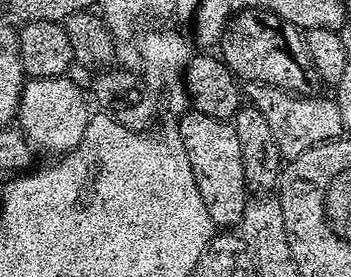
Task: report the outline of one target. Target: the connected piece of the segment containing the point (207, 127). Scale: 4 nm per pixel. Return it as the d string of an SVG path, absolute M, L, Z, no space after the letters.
M195 110L185 111L179 120L178 135L184 144L184 152L196 175L198 190L206 202L206 210L213 225L220 230L239 229L248 209L250 189L242 160L242 142L238 142L235 123L219 121Z

